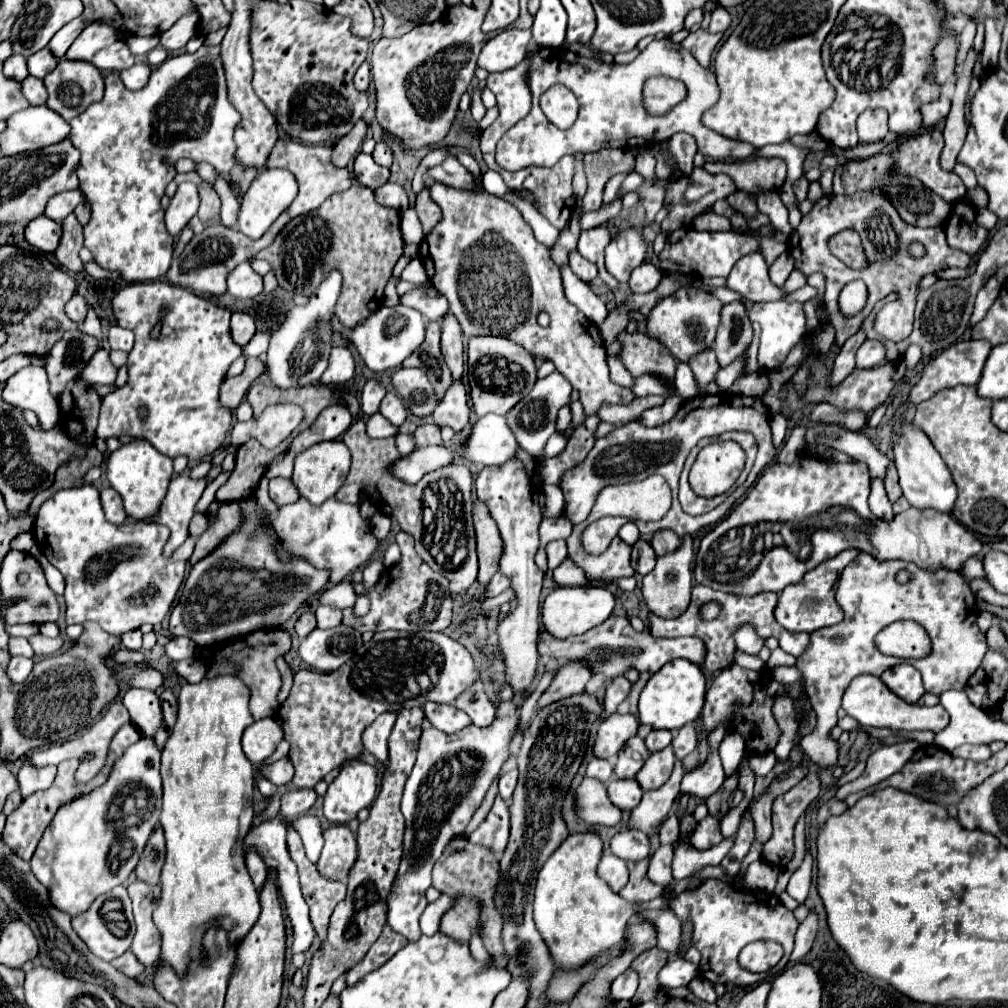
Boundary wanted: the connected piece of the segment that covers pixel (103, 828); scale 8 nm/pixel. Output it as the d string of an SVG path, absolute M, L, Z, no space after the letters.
M141 738L115 762L109 780L87 796L65 804L45 830L31 870L47 888L53 908L73 916L89 910L91 902L123 884L143 852L151 830L161 814L161 754L153 740Z

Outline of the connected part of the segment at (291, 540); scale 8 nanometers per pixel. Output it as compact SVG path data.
M299 498L293 504L279 508L273 518L273 526L283 542L283 548L295 556L303 556L317 568L331 570L331 584L339 584L347 574L363 570L377 554L379 540L373 536L367 520L361 518L357 504L343 504L337 498L325 500L321 506L311 504L305 498Z

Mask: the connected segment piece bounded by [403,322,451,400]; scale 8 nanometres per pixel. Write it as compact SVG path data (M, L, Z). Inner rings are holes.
M429 322L425 328L423 344L407 360L403 360L403 368L423 370L441 400L443 392L451 386L451 372L439 352L439 336L441 336L439 322Z

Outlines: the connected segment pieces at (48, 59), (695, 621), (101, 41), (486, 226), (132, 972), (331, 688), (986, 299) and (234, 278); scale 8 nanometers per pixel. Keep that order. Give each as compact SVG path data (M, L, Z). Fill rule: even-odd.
M43 48L43 50L35 52L35 56L27 58L27 66L29 66L31 76L45 78L57 66L57 58L53 56L53 52L49 48Z
M697 584L693 588L693 598L691 598L691 604L689 608L679 616L679 618L673 618L673 620L663 620L663 618L657 618L653 614L649 614L649 620L651 620L651 634L653 636L661 636L661 638L677 638L677 636L697 636L699 640L703 640L705 644L705 660L703 660L703 668L709 670L709 672L719 672L723 668L729 668L733 664L733 652L735 652L735 642L731 638L731 632L739 626L739 624L753 624L757 628L757 634L761 638L769 638L769 636L775 636L779 640L779 646L793 654L793 656L801 656L807 646L809 646L809 636L807 632L787 632L785 628L779 628L777 620L773 618L773 608L777 604L777 594L775 592L765 592L765 594L759 594L759 596L753 596L753 598L745 598L745 596L731 596L731 594L725 594L725 592L715 592L707 586L701 586ZM707 602L717 602L721 606L721 612L715 620L703 620L703 616L699 616L701 612L701 606L705 606Z
M89 24L69 46L65 58L91 62L101 72L121 72L135 64L125 40L117 40L115 30L107 28L105 24Z
M443 184L431 186L431 198L441 208L443 218L423 238L419 246L419 256L431 284L449 300L449 312L459 320L463 334L507 336L509 340L525 348L533 358L551 360L555 364L555 370L563 374L579 392L587 416L597 414L603 404L629 404L635 398L633 390L617 386L609 380L609 370L605 362L607 354L597 326L565 298L561 270L553 264L547 246L537 242L537 238L533 236L533 228L525 222L521 212L513 204L489 196L487 192L455 190ZM541 312L549 314L549 328L541 328L537 324L537 316Z
M127 950L123 956L115 958L111 964L113 964L121 974L125 974L125 976L129 976L129 978L137 978L137 976L143 972L143 964L139 964L139 960L135 960L135 956L133 956L131 950Z
M397 630L377 632L371 642L363 644L361 654L355 654L335 672L329 672L329 674L321 674L313 670L295 672L291 694L281 704L275 716L281 730L285 732L285 740L291 744L289 758L295 766L295 776L289 784L277 788L277 794L271 798L265 810L255 814L253 828L279 814L279 802L283 794L295 788L315 788L315 784L323 780L331 770L339 768L345 760L359 756L363 752L361 736L375 722L375 716L403 710L403 708L423 706L429 700L437 704L439 702L451 704L461 692L471 688L475 682L479 682L479 670L475 668L475 662L469 650L441 632L397 632Z
M993 278L991 282L987 282L987 284L979 290L977 302L975 302L975 312L973 312L971 320L969 320L969 328L973 328L977 322L981 322L981 320L987 316L991 304L995 302L995 298L997 298L997 294L999 294L999 288L1001 288L1001 284L997 282L997 278Z
M249 262L239 264L227 276L227 292L235 298L255 298L263 290L263 280L253 272Z

